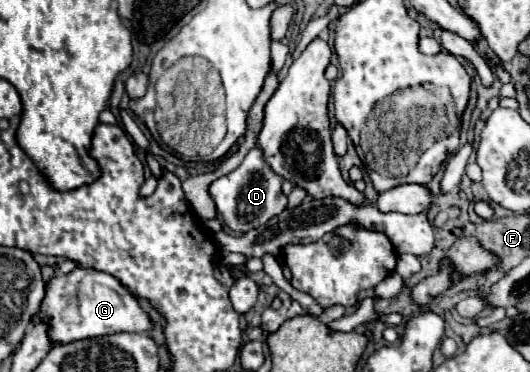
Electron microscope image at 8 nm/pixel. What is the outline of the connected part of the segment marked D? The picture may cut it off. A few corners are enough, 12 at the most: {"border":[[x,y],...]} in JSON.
{"border":[[260,148],[210,184],[224,222],[248,232],[288,198]]}

